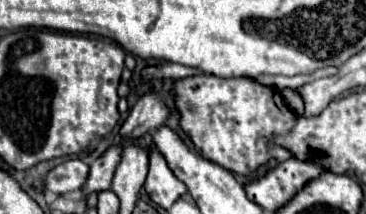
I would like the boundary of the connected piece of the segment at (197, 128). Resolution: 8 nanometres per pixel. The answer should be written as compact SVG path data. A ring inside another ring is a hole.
M198 75L176 81L174 93L180 123L192 147L224 169L250 175L266 165L268 159L286 161L292 157L290 151L270 143L270 135L288 133L294 125L294 113L284 103L280 91L244 77L222 79L216 75Z

